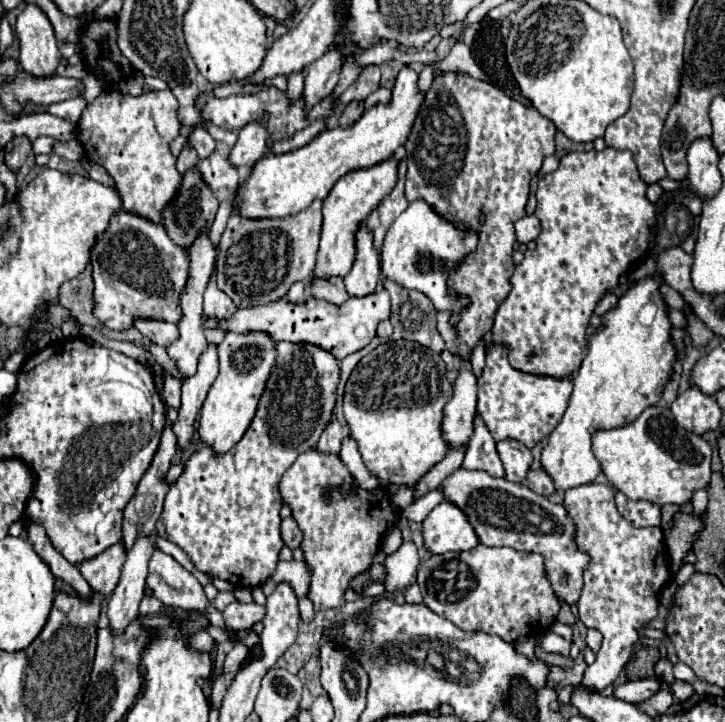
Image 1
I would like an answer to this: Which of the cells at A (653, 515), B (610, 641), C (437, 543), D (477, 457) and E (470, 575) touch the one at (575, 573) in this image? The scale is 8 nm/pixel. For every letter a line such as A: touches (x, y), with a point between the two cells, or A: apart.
A: apart
B: touches (579, 548)
C: touches (467, 518)
D: touches (484, 471)
E: touches (529, 551)

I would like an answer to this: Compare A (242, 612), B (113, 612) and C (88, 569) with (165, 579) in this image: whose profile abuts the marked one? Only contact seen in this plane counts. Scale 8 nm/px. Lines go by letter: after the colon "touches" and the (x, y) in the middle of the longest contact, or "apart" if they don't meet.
A: touches (223, 620)
B: touches (148, 568)
C: apart

